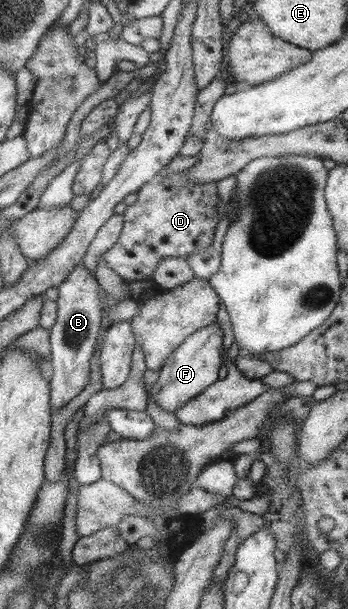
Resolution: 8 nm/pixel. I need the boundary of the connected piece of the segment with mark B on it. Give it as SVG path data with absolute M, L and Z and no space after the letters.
M82 263L75 266L56 288L57 318L48 330L53 371L49 381L51 412L67 404L88 383L89 359L94 351L95 338L99 334L101 310L104 305L98 293L98 282L92 273L84 269Z

